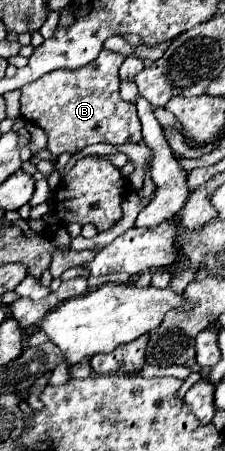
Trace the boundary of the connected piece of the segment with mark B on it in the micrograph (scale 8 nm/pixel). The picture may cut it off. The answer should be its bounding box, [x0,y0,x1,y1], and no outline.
[20,48,142,156]

